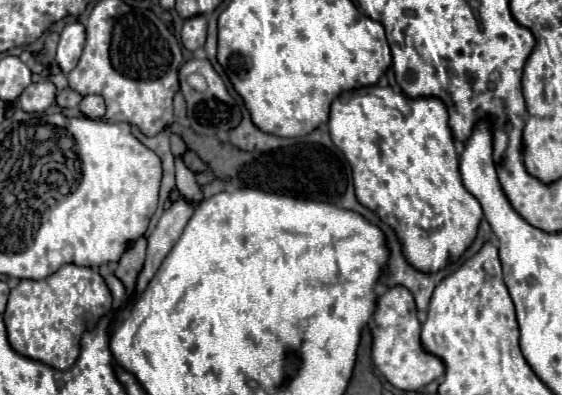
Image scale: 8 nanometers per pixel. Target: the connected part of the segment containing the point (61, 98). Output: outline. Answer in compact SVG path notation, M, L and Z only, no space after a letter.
M64 88L64 90L60 90L56 94L56 102L62 108L76 108L80 104L80 100L82 100L82 96L76 90L72 90L72 88Z

